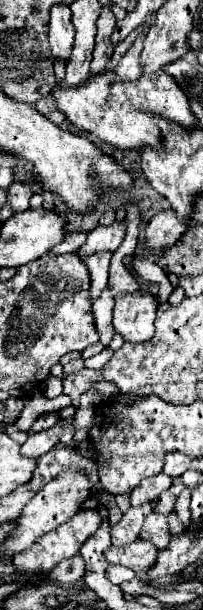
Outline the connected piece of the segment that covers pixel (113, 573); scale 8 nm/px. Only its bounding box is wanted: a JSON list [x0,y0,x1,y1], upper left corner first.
[107,566,135,584]

